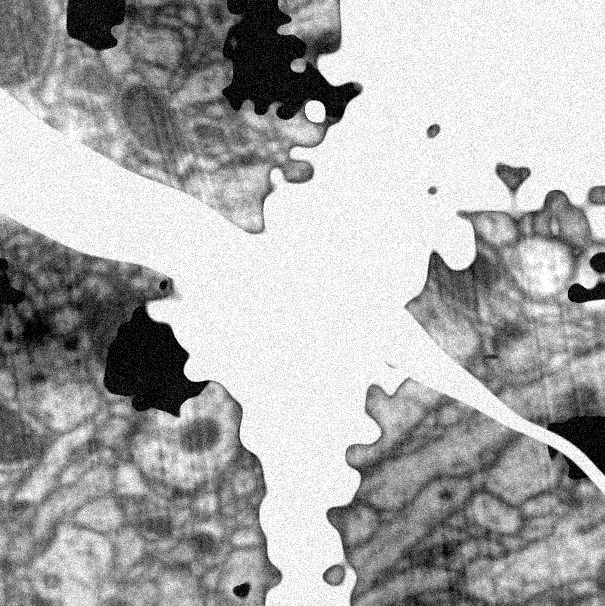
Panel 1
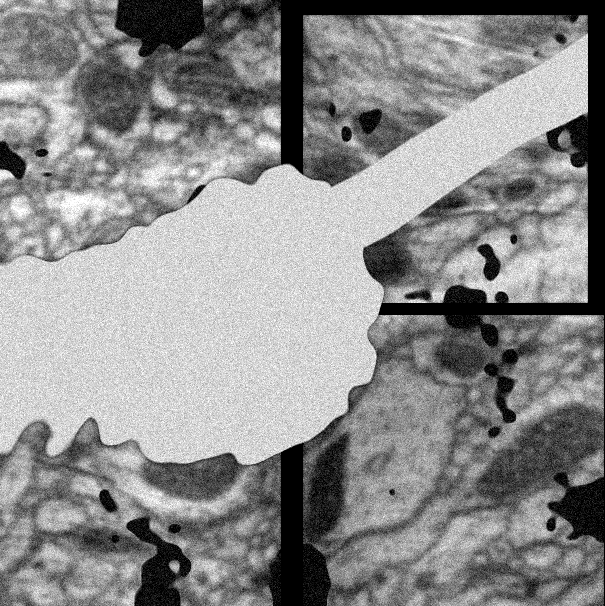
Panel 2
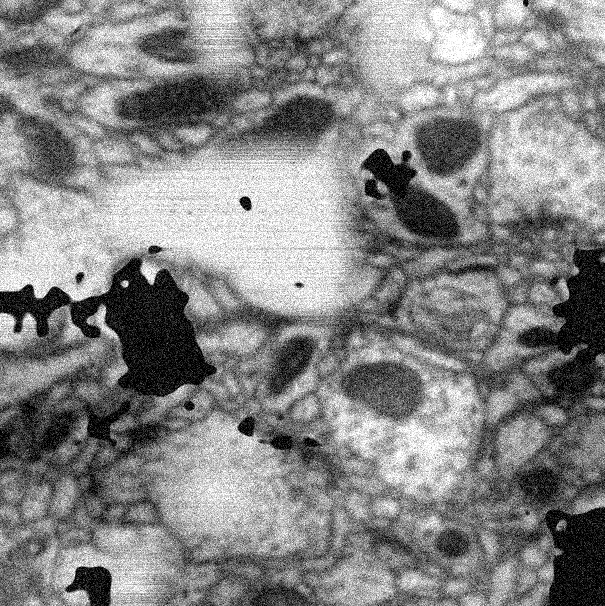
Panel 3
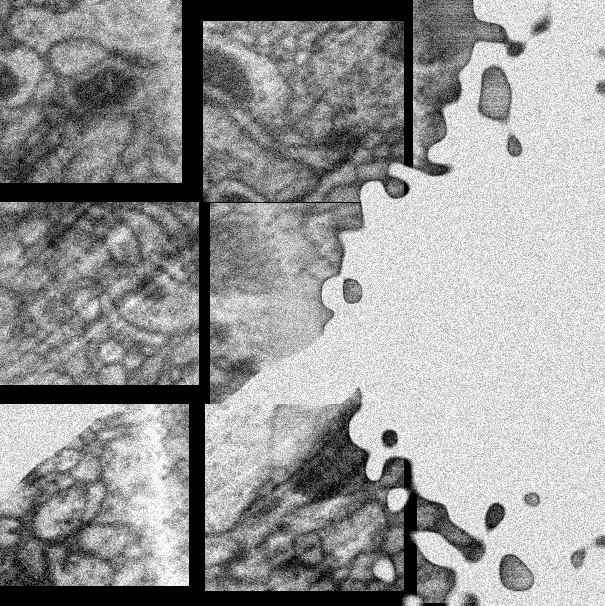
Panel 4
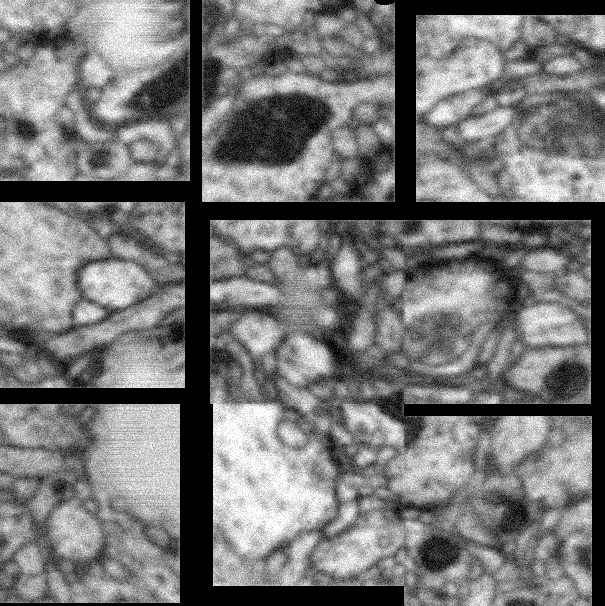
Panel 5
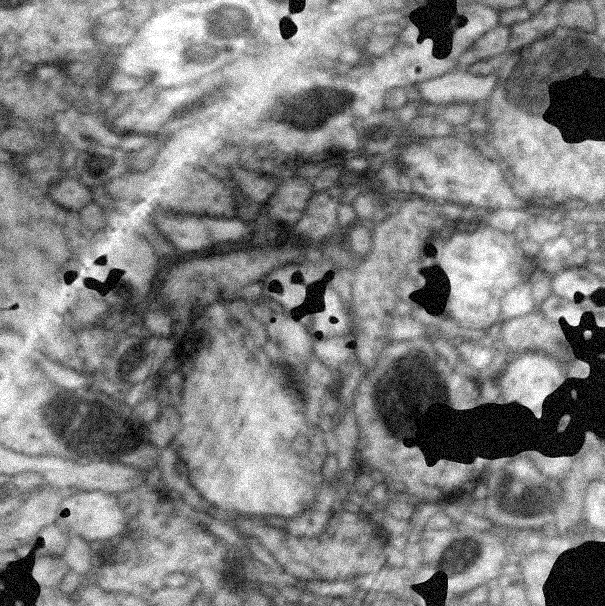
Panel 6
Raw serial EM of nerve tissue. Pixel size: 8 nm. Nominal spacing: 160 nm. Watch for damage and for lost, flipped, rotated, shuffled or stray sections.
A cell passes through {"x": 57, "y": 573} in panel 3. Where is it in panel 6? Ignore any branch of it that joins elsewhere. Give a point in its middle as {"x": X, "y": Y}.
{"x": 91, "y": 514}

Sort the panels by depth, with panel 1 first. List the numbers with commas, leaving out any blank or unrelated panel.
1, 2, 4, 6, 5, 3

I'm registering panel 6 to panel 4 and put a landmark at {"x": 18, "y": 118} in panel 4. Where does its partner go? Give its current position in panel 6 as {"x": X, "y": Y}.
{"x": 603, "y": 527}

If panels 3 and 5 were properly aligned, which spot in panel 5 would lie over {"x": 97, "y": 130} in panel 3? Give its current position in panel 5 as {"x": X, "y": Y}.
{"x": 88, "y": 145}

